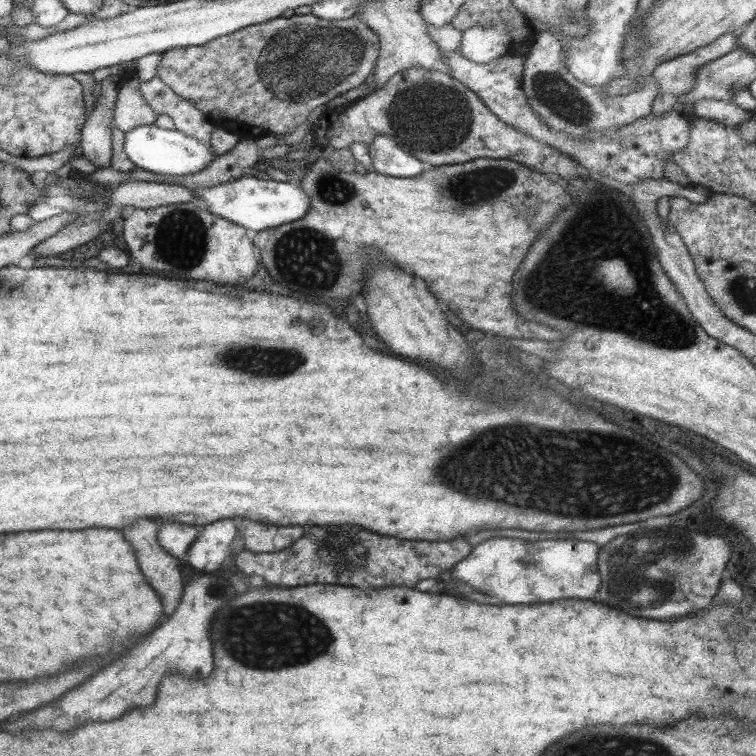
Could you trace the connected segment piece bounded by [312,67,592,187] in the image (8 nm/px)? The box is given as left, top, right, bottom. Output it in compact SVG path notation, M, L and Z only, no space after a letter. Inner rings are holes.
M412 67L394 74L388 82L383 83L382 88L358 99L340 112L336 109L327 110L319 117L312 131L317 146L322 149L347 150L354 143L370 146L378 135L385 135L394 139L397 146L408 155L419 158L426 167L460 164L477 158L507 159L537 170L561 183L573 181L582 187L584 180L592 180L591 173L578 169L573 158L563 154L557 147L531 138L524 131L502 122L472 89L444 70ZM581 174L588 174L588 179L581 178Z

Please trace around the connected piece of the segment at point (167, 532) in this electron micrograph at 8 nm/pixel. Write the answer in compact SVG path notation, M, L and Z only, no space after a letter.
M162 523L158 531L160 544L176 558L187 558L194 541L201 536L200 526L182 523Z

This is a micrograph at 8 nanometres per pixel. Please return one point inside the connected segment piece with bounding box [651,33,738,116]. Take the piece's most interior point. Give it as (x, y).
(675, 76)

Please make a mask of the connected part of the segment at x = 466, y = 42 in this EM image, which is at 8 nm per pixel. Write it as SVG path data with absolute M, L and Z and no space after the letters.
M498 22L490 27L474 25L463 31L460 53L472 62L488 63L509 54L510 40L508 22Z

